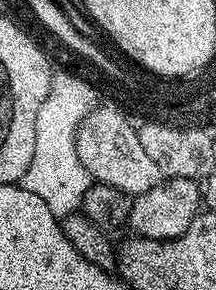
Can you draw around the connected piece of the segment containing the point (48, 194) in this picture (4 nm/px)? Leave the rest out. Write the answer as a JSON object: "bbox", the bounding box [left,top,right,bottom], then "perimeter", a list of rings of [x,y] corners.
{"bbox":[21,71,96,218],"perimeter":[[[56,71],[51,77],[49,94],[45,94],[41,110],[37,110],[33,162],[29,162],[29,170],[25,170],[21,183],[25,190],[37,194],[37,198],[49,206],[56,218],[76,215],[82,209],[85,194],[93,183],[85,166],[81,166],[81,158],[77,158],[75,132],[96,104],[95,92],[89,81],[71,72]]]}

